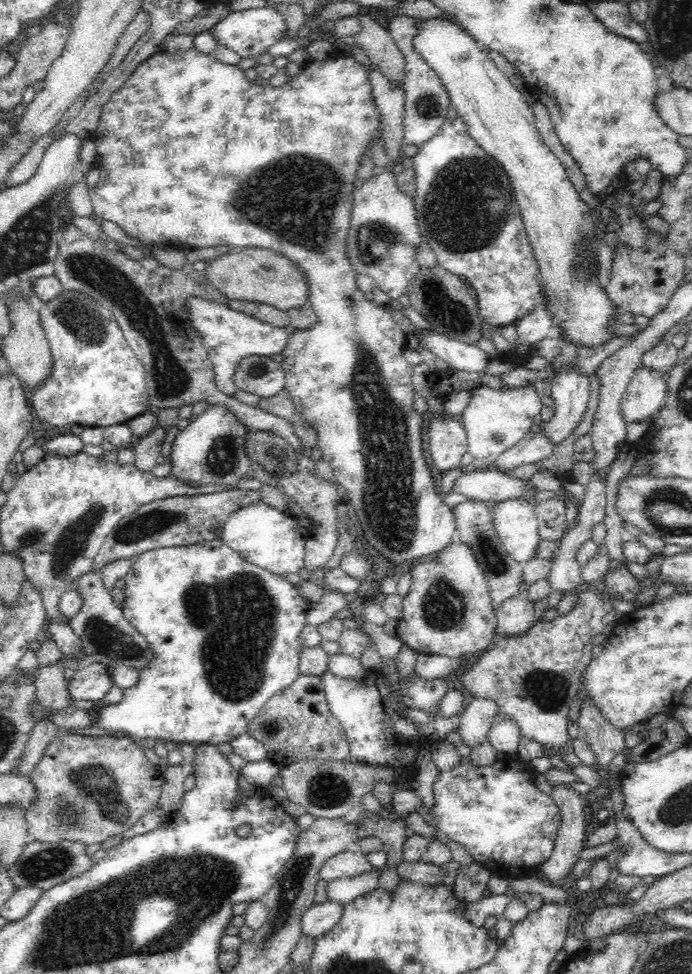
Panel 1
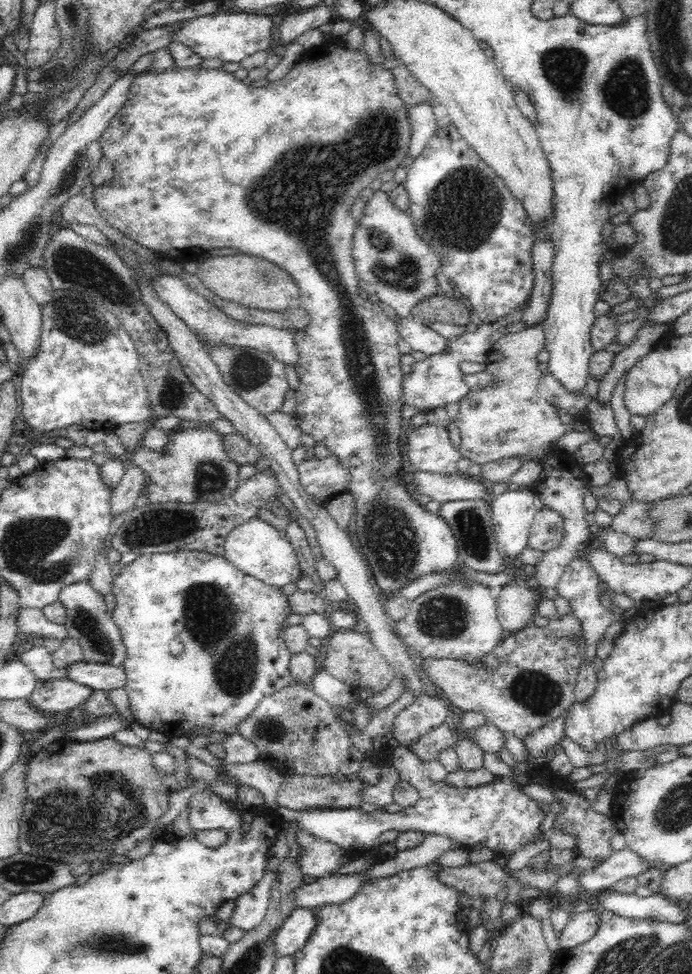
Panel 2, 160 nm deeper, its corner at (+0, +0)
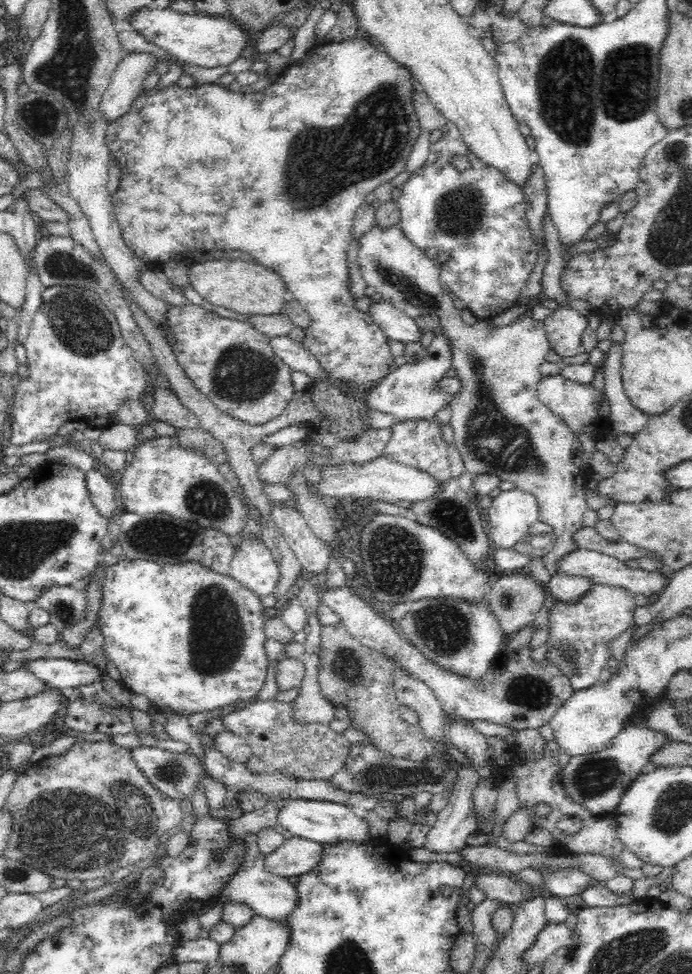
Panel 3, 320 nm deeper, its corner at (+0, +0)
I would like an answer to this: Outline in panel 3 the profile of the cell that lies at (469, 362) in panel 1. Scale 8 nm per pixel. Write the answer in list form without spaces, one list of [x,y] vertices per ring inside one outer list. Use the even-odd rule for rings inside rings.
[[[372,301],[369,308],[372,320],[392,340],[427,344],[429,338],[415,325],[415,320],[386,301]]]

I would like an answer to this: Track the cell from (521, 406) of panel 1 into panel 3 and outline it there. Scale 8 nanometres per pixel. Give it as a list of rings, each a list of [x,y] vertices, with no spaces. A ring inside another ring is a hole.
[[[548,211],[542,221],[549,254],[541,278],[542,290],[537,297],[527,302],[521,319],[496,327],[491,331],[488,327],[488,320],[477,319],[471,326],[462,321],[461,310],[454,307],[452,302],[454,297],[439,281],[439,266],[445,261],[444,256],[428,258],[425,252],[410,243],[399,223],[392,224],[392,227],[386,229],[380,229],[377,224],[373,225],[373,228],[359,239],[357,262],[361,276],[368,287],[382,294],[384,301],[400,309],[407,316],[416,318],[420,314],[433,314],[439,318],[439,325],[442,326],[441,332],[449,340],[451,367],[456,370],[456,377],[462,381],[461,389],[453,395],[453,401],[449,407],[451,408],[453,442],[461,454],[465,472],[473,475],[497,474],[500,480],[510,480],[516,489],[535,496],[539,506],[539,520],[554,529],[556,542],[550,552],[542,557],[542,560],[550,574],[556,575],[558,559],[578,549],[573,541],[573,534],[582,528],[582,515],[587,510],[587,488],[586,480],[579,475],[581,470],[576,462],[575,451],[572,450],[576,441],[574,433],[559,416],[556,416],[541,402],[537,393],[537,387],[542,378],[538,368],[545,362],[546,355],[551,348],[550,341],[546,337],[544,323],[532,317],[532,308],[536,304],[542,305],[545,301],[564,304],[566,300],[569,300],[569,296],[560,286],[560,275],[566,263],[566,256],[563,254],[562,243]]]

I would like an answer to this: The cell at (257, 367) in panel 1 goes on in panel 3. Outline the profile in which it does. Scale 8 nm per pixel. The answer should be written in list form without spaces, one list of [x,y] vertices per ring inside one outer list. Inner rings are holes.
[[[191,302],[181,307],[166,303],[166,318],[159,328],[161,335],[169,342],[186,377],[208,400],[211,400],[224,414],[253,425],[274,420],[285,411],[295,393],[291,380],[292,371],[276,355],[270,345],[270,339],[265,334],[248,322],[222,317]]]

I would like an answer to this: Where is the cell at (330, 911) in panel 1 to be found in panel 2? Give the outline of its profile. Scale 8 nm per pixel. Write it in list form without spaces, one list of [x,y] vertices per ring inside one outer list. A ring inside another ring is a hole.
[[[312,908],[294,909],[271,934],[277,958],[293,955],[300,950],[315,929],[317,918],[313,915]]]

